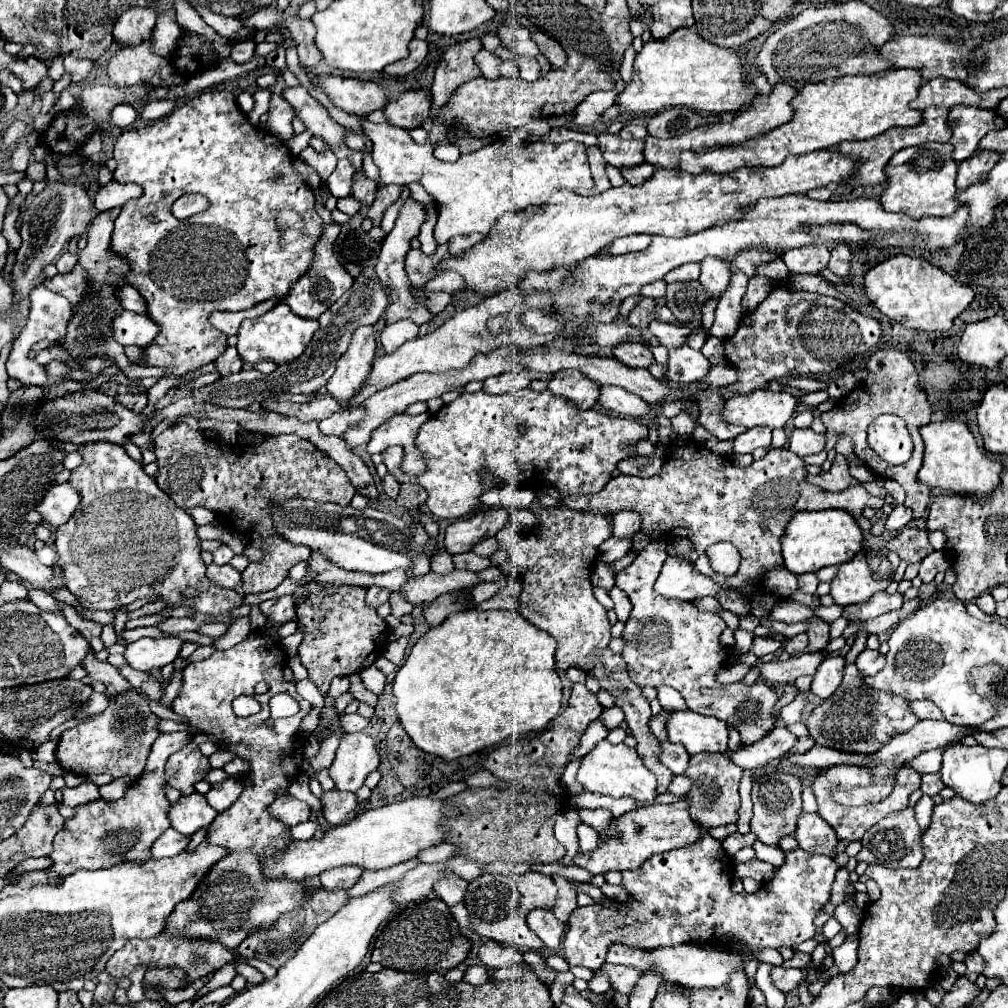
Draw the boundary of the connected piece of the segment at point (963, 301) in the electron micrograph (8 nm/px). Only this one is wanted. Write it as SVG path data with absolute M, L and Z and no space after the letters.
M904 254L888 258L870 268L864 276L864 290L866 296L882 314L900 322L906 328L924 332L950 330L954 318L962 310L966 310L974 298L970 286L960 284L950 274L938 270L936 266L922 258L910 258Z

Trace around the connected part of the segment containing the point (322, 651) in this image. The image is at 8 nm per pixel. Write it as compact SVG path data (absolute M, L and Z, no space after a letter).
M308 584L308 590L310 596L306 600L298 598L296 602L298 626L304 632L304 640L298 648L298 654L322 696L328 696L332 678L362 672L364 668L372 666L376 658L386 650L388 624L376 614L374 608L366 606L366 590L362 586L334 586L324 590L316 588L316 584Z

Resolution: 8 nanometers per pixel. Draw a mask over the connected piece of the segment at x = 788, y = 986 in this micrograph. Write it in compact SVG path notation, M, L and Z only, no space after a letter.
M774 966L772 972L770 972L770 980L772 980L772 984L774 984L778 990L782 990L782 992L796 990L802 978L804 978L804 974L802 974L802 970L798 970L798 968Z

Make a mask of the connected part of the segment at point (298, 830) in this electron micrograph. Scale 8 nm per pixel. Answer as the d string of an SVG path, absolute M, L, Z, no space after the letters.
M302 822L302 824L296 824L290 828L290 836L296 838L296 840L310 840L316 832L316 824L314 822Z

